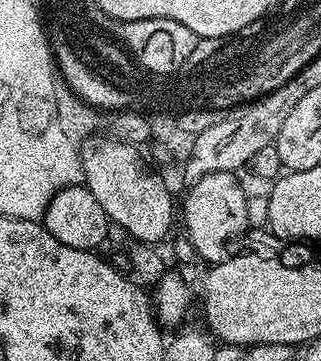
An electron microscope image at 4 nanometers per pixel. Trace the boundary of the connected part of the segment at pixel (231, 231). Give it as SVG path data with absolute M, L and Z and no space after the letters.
M232 172L204 174L188 189L180 202L180 220L186 223L184 236L190 240L195 257L200 261L217 262L227 255L230 240L248 228L248 192L242 189L239 177Z

